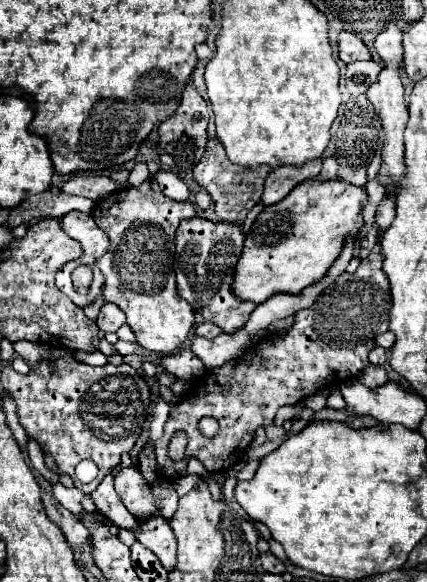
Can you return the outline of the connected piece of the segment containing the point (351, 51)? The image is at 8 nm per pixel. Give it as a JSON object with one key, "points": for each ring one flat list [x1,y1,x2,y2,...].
{"points":[[342,31,342,33,338,35,338,43,340,43,340,59,342,59,344,63,362,61,362,59,372,59,370,49,366,47,366,43,364,43,356,33]]}

